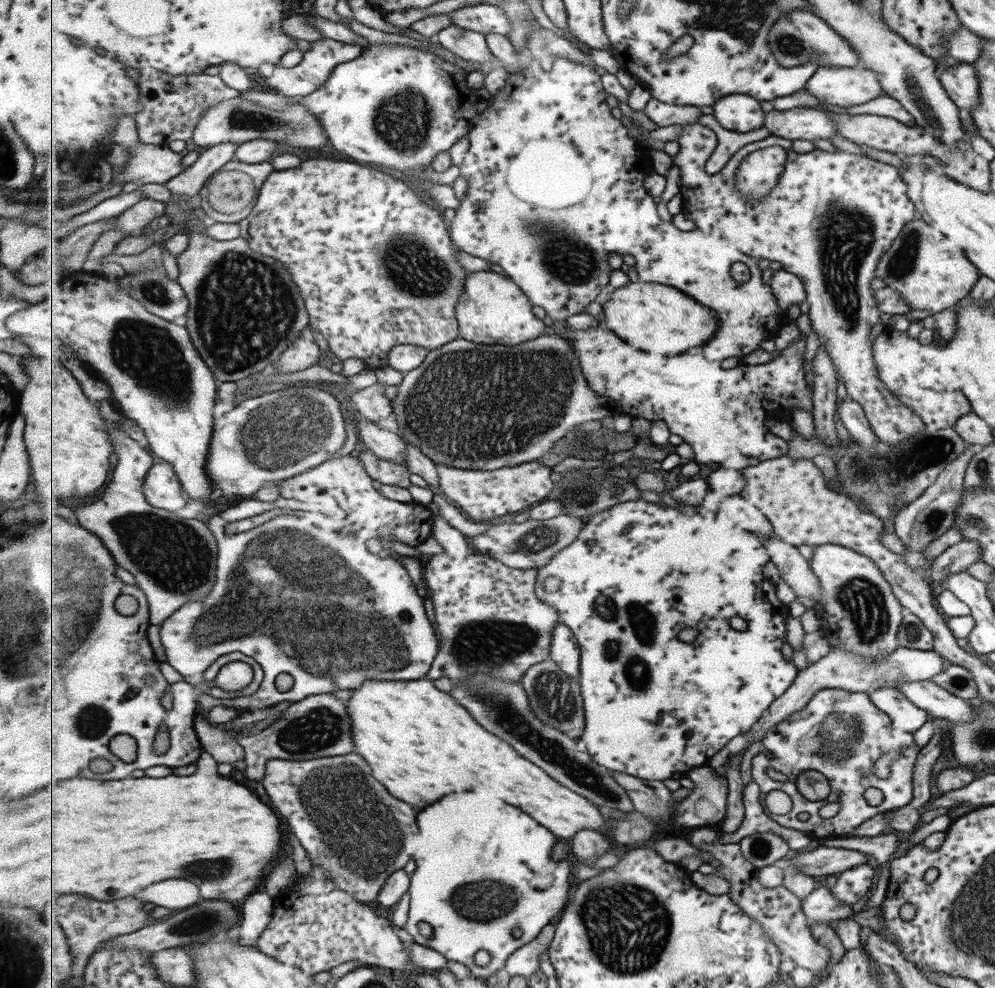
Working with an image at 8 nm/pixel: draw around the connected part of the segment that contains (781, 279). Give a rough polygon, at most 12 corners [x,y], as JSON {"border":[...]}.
{"border":[[784,268],[771,281],[782,309],[808,301],[806,283]]}

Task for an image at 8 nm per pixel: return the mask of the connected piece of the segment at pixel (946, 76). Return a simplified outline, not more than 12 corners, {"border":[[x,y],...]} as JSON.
{"border":[[966,61],[938,80],[958,108],[979,105],[979,80]]}

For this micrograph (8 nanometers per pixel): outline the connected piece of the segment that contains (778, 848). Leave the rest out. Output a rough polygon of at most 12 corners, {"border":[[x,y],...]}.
{"border":[[773,832],[742,839],[743,854],[763,869],[793,850]]}

